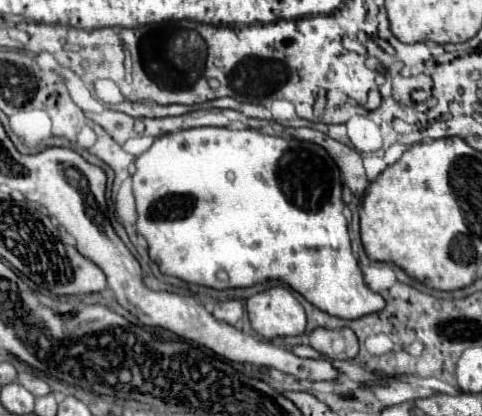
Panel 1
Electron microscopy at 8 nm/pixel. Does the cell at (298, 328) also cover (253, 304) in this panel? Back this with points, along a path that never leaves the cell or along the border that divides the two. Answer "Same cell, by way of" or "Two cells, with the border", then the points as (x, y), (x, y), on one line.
Same cell, by way of (283, 325)

